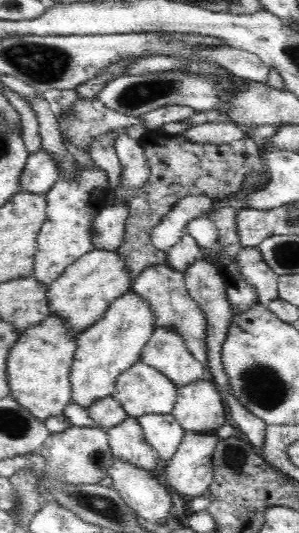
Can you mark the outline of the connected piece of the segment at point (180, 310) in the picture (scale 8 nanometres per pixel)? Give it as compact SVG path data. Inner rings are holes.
M166 264L147 266L132 280L131 288L146 299L154 310L156 320L154 326L170 327L180 333L188 350L204 366L208 364L208 349L206 346L207 322L199 304L191 298L185 285L183 274Z

